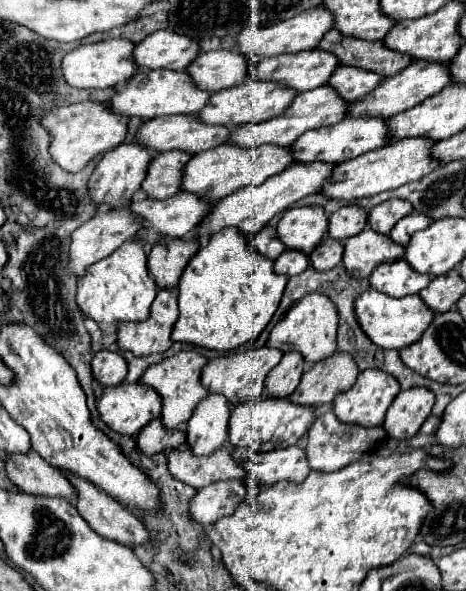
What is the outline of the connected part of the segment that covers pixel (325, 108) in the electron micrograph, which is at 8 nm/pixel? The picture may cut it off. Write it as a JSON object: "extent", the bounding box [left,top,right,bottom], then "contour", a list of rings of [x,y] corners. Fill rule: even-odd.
{"extent":[228,85,348,147],"contour":[[[322,85],[318,89],[306,91],[306,93],[298,93],[292,101],[292,105],[286,109],[286,113],[272,117],[264,123],[258,125],[240,125],[236,127],[230,137],[228,143],[236,145],[236,147],[260,147],[264,143],[272,143],[272,145],[282,145],[282,147],[290,147],[302,133],[310,131],[310,129],[320,129],[326,125],[334,125],[340,119],[344,119],[348,115],[348,103],[338,99],[338,93],[334,93],[334,89],[330,89],[328,85]]]}

